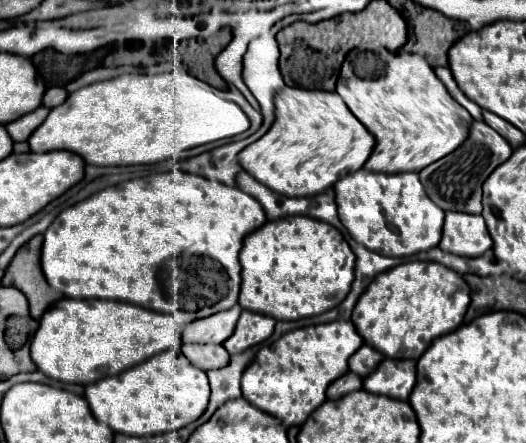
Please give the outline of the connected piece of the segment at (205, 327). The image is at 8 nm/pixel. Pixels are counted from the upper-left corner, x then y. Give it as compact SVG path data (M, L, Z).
M236 304L228 312L218 312L216 316L208 316L204 320L195 320L184 328L182 342L222 344L234 332L234 326L240 318L240 312L242 312L242 306Z

